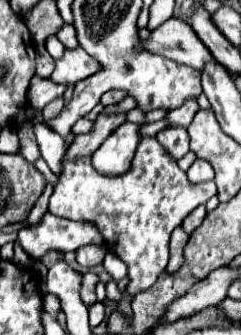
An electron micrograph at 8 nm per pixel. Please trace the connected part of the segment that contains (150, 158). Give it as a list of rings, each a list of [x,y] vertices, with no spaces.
[[[147,136],[147,138],[141,140],[141,144],[137,148],[129,172],[121,174],[121,176],[103,176],[103,174],[99,174],[91,164],[91,156],[67,160],[63,164],[61,178],[59,178],[55,190],[53,190],[53,194],[49,198],[49,212],[55,214],[55,216],[61,216],[61,218],[69,218],[69,220],[93,222],[99,228],[99,232],[103,234],[107,248],[111,252],[115,252],[129,266],[129,284],[127,284],[125,292],[135,296],[135,294],[147,290],[159,278],[159,274],[165,270],[165,266],[169,262],[169,238],[171,238],[171,232],[177,226],[181,226],[181,222],[185,220],[185,216],[189,212],[193,212],[197,206],[205,204],[215,194],[217,194],[215,182],[189,184],[185,172],[159,146],[157,138]]]

